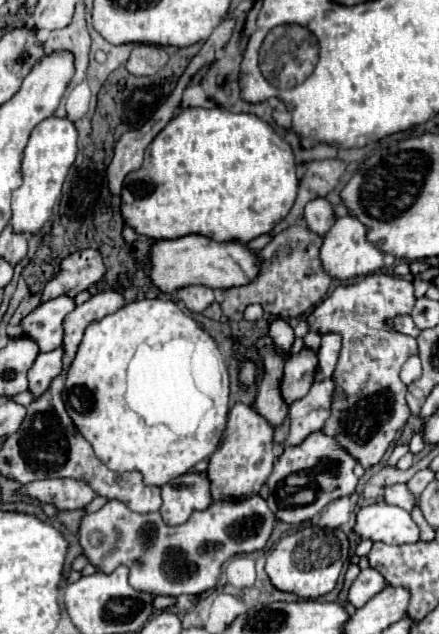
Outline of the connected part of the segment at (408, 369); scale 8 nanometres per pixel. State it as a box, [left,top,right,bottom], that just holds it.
[400,354,422,385]

